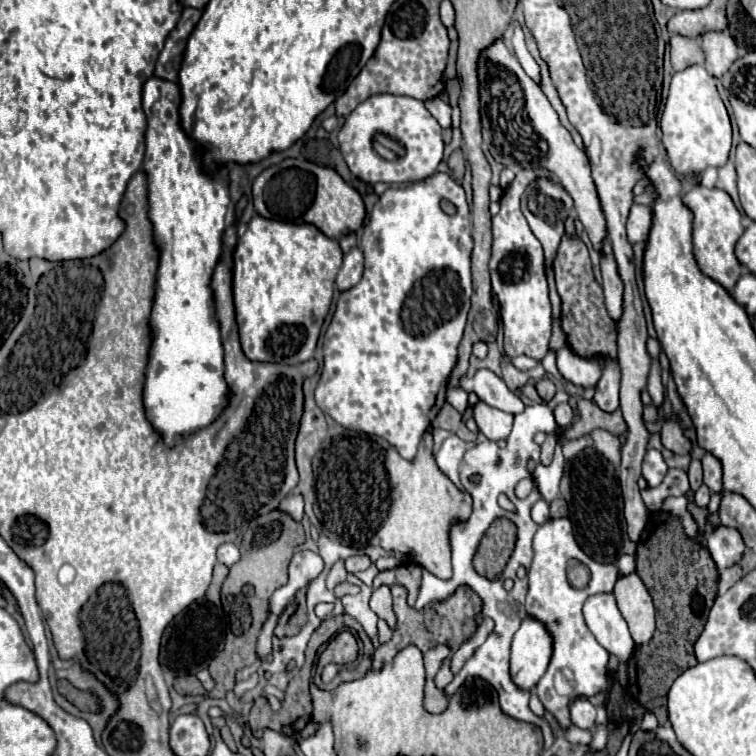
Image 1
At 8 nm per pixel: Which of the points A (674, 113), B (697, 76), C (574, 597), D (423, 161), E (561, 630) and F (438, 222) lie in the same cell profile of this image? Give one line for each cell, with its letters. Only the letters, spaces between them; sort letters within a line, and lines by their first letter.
A B
C E
D
F

